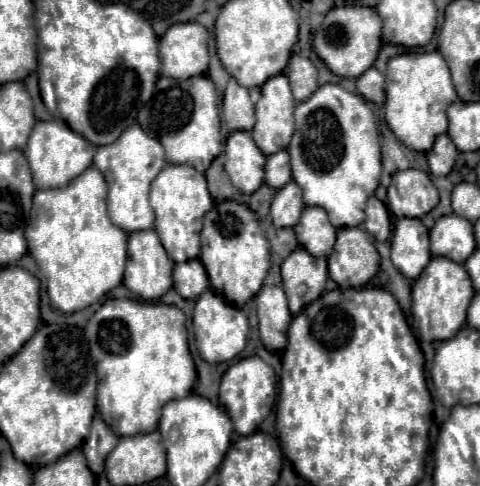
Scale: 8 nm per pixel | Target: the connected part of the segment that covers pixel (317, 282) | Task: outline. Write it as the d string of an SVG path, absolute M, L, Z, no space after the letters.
M296 248L282 262L282 286L288 296L290 312L298 316L312 300L316 300L328 280L326 258L308 256L304 248Z

